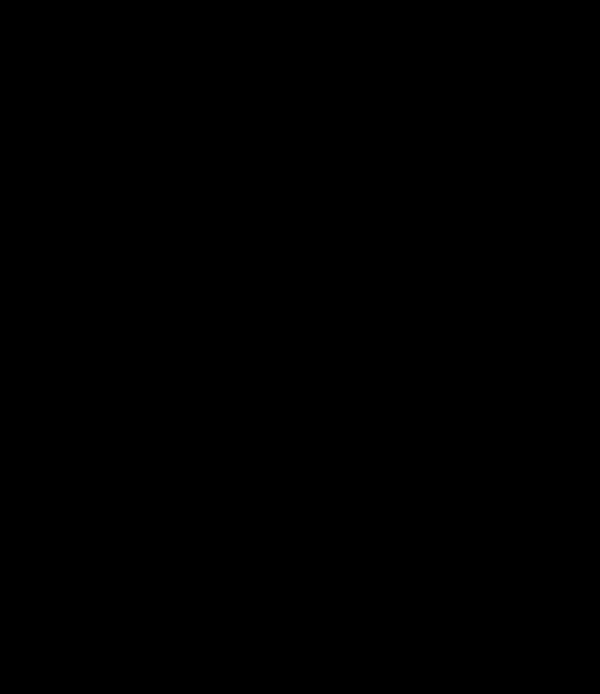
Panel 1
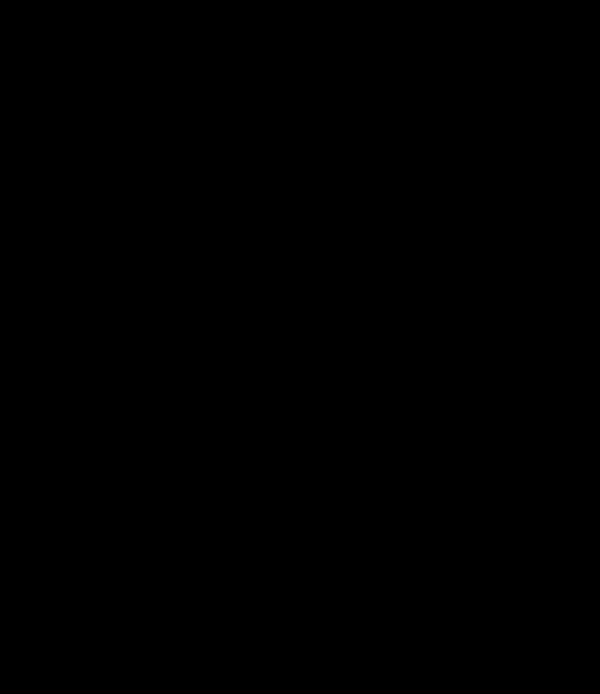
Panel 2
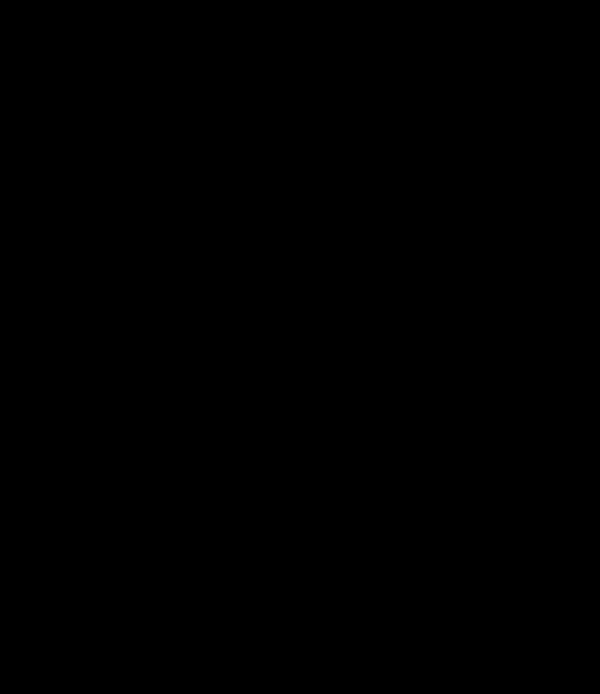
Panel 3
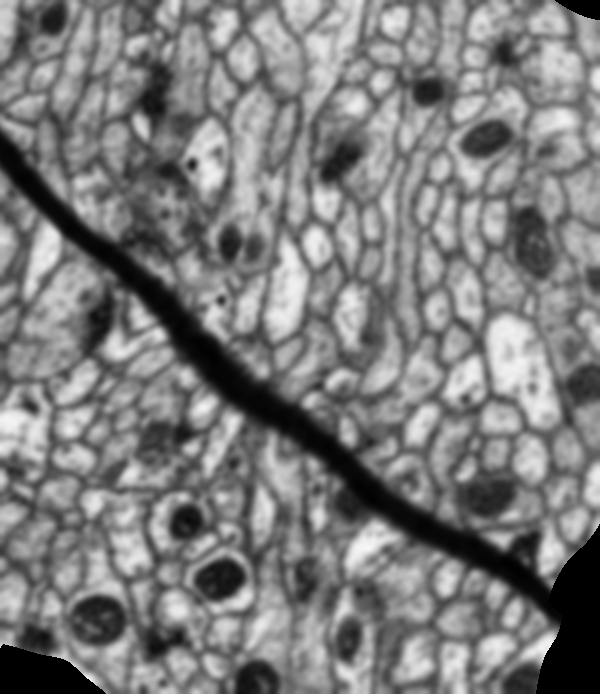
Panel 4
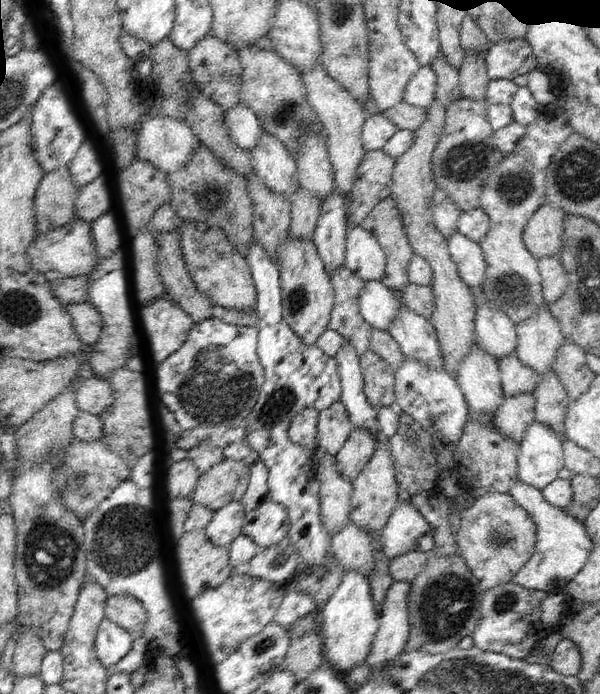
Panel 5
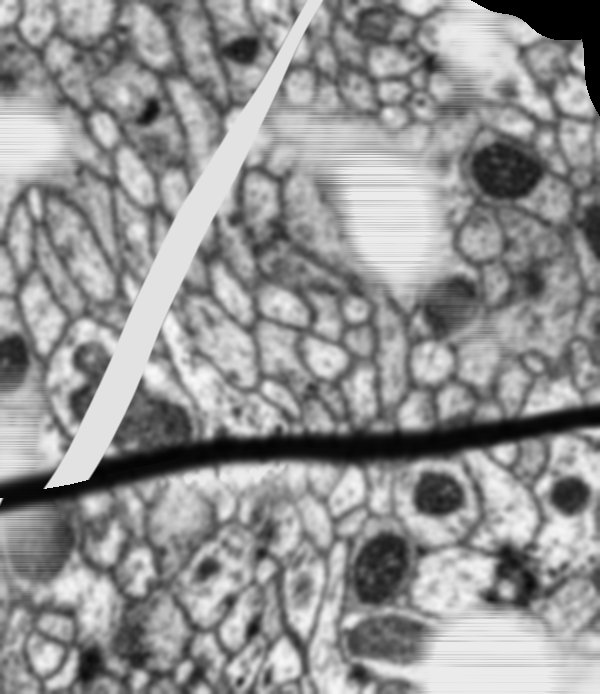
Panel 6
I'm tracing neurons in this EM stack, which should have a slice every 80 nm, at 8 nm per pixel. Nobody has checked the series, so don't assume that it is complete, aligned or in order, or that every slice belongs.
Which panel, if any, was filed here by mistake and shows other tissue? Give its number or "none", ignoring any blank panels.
none

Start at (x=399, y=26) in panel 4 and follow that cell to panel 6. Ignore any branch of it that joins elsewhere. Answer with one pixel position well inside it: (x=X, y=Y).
(x=300, y=87)

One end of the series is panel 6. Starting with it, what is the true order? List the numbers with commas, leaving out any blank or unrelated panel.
6, 5, 4

